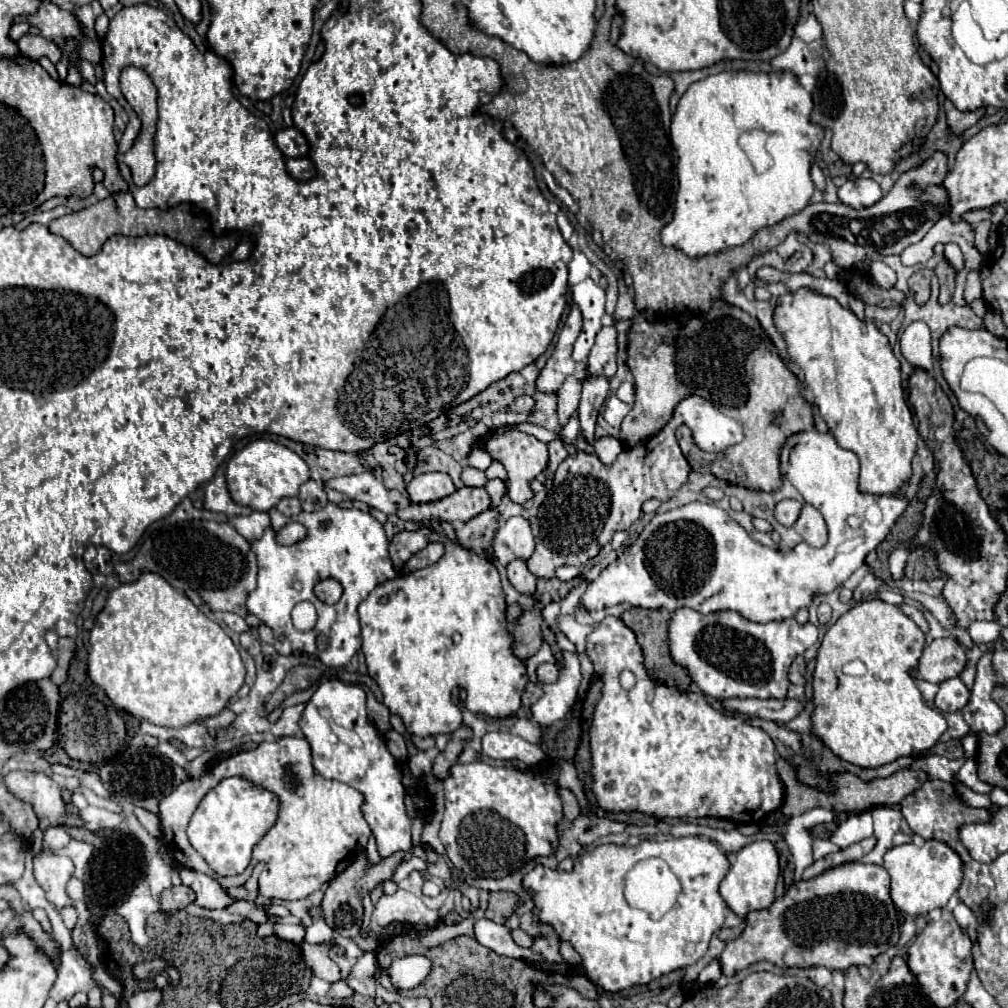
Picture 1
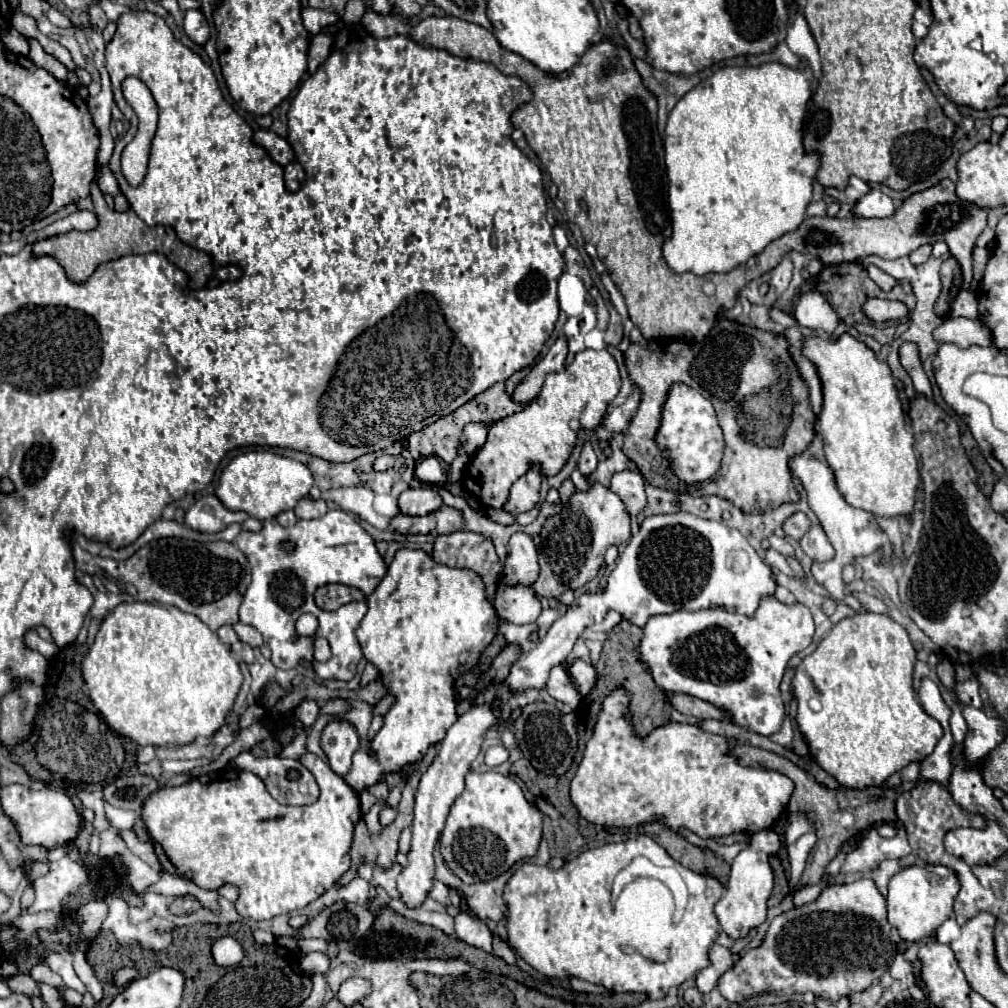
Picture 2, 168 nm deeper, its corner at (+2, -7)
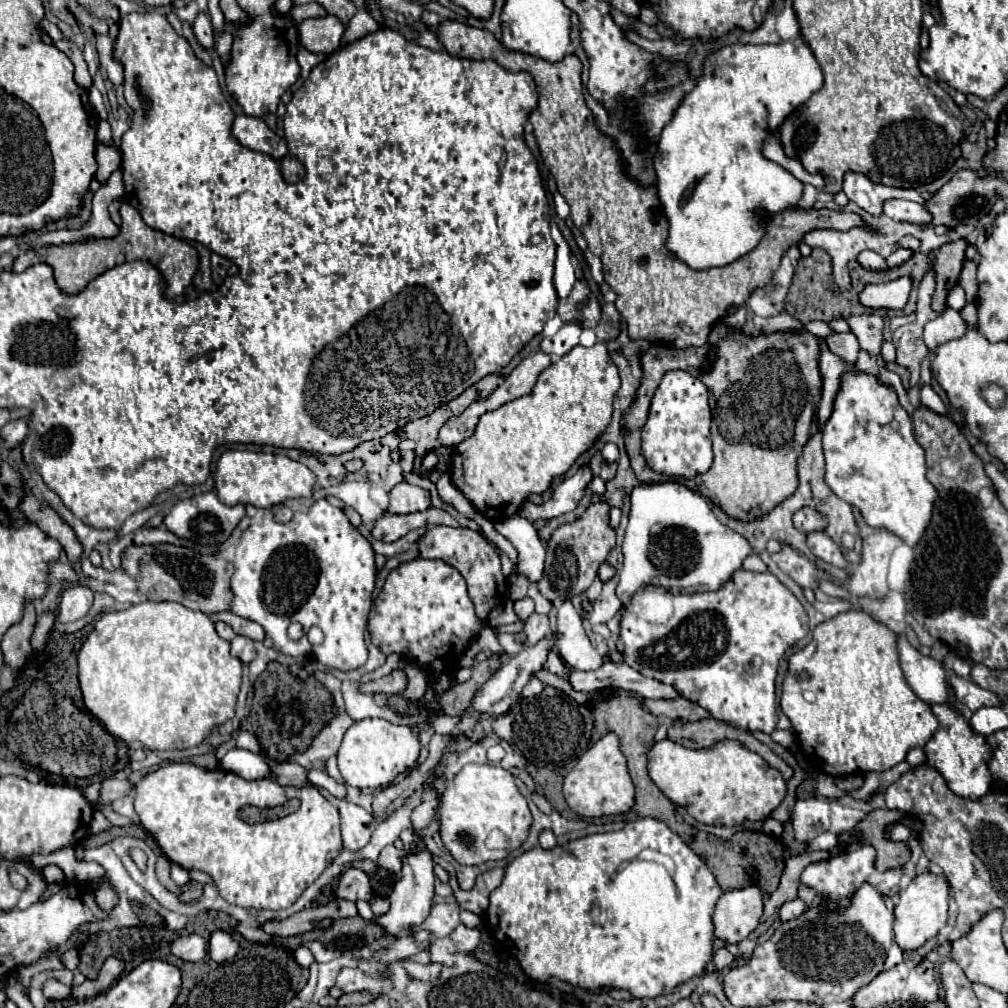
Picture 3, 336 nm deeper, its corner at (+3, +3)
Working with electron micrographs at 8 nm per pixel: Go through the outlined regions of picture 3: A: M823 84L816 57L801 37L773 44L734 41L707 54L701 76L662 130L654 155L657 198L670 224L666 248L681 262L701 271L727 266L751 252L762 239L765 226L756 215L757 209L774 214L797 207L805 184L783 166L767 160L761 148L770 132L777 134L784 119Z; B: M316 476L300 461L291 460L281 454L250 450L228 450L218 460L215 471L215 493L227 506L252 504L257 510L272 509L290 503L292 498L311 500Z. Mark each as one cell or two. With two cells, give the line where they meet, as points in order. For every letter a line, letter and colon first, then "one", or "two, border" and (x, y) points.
A: one
B: one

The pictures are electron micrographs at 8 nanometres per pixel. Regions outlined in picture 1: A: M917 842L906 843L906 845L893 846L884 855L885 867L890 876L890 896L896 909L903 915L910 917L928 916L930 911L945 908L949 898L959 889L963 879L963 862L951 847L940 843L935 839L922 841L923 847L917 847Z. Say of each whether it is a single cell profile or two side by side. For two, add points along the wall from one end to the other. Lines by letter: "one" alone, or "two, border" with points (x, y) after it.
A: one

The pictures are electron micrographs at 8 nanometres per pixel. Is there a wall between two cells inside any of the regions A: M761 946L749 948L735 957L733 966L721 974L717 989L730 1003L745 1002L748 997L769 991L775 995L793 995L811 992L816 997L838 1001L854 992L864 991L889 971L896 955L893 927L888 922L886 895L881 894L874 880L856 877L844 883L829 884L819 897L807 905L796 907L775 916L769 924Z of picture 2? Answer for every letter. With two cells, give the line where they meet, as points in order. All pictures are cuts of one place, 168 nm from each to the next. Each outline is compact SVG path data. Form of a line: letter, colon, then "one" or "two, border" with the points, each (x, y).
A: one

